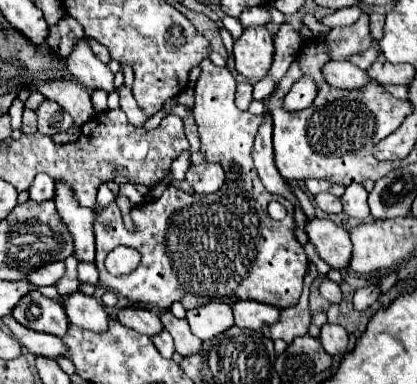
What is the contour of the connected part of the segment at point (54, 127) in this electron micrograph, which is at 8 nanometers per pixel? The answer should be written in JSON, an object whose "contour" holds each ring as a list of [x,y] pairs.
{"contour":[[[55,101],[41,103],[35,113],[39,117],[39,133],[43,135],[55,135],[73,125],[73,117]]]}

